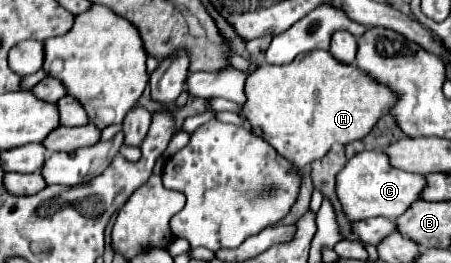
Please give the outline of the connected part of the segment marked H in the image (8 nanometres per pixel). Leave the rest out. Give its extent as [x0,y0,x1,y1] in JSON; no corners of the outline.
[243,49,399,171]

